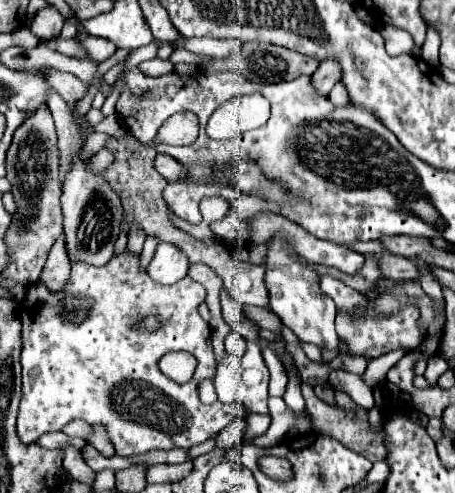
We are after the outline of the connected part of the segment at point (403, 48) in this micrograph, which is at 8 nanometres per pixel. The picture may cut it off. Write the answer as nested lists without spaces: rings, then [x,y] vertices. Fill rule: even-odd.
[[[385,25],[381,27],[379,31],[385,39],[385,47],[387,47],[387,53],[389,55],[399,55],[399,53],[413,53],[415,49],[415,43],[413,43],[413,37],[403,31],[403,29],[397,29],[397,27],[391,27],[391,25]]]

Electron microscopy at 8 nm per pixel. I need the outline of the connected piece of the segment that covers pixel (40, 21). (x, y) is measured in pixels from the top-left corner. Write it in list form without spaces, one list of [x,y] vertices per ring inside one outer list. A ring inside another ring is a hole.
[[[53,5],[37,11],[31,31],[39,39],[53,39],[60,35],[65,19]]]

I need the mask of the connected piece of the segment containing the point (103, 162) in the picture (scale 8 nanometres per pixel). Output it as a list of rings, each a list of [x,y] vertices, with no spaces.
[[[101,149],[97,155],[93,155],[91,157],[91,163],[89,163],[89,169],[91,171],[95,171],[95,173],[103,173],[107,167],[109,167],[109,163],[113,161],[113,155],[107,151],[107,149]]]

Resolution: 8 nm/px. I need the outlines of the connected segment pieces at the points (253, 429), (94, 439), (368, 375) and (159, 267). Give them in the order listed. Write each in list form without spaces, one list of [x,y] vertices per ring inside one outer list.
[[[249,413],[247,417],[249,421],[249,427],[245,431],[245,439],[251,439],[251,437],[257,437],[257,435],[263,435],[271,423],[271,415],[259,415],[259,413]]]
[[[93,427],[93,435],[91,435],[89,443],[95,449],[99,449],[103,455],[107,455],[107,457],[115,455],[115,449],[113,449],[113,445],[111,445],[111,441],[109,441],[109,437],[107,437],[107,433],[105,433],[103,427]]]
[[[395,349],[395,351],[389,351],[389,353],[377,357],[377,359],[371,359],[369,365],[367,365],[367,371],[365,371],[365,375],[363,375],[363,379],[365,379],[367,383],[373,383],[373,385],[381,383],[383,377],[385,377],[385,373],[387,373],[405,353],[407,353],[407,349]]]
[[[159,243],[147,273],[153,281],[161,283],[161,285],[171,285],[179,279],[183,279],[187,275],[187,255],[183,255],[183,251],[179,251],[175,245],[171,243]]]

